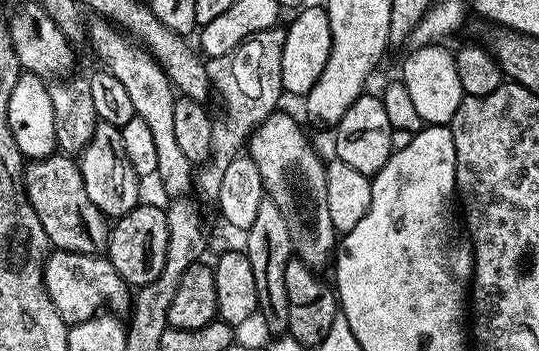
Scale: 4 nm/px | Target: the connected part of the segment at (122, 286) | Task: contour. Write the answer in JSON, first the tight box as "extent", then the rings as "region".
{"extent":[43,250,130,326],"region":[[[52,250],[44,262],[43,285],[50,301],[68,326],[94,317],[102,310],[101,303],[105,303],[108,310],[119,315],[130,310],[130,286],[120,278],[111,261],[102,254],[91,256],[81,255],[79,252]]]}

